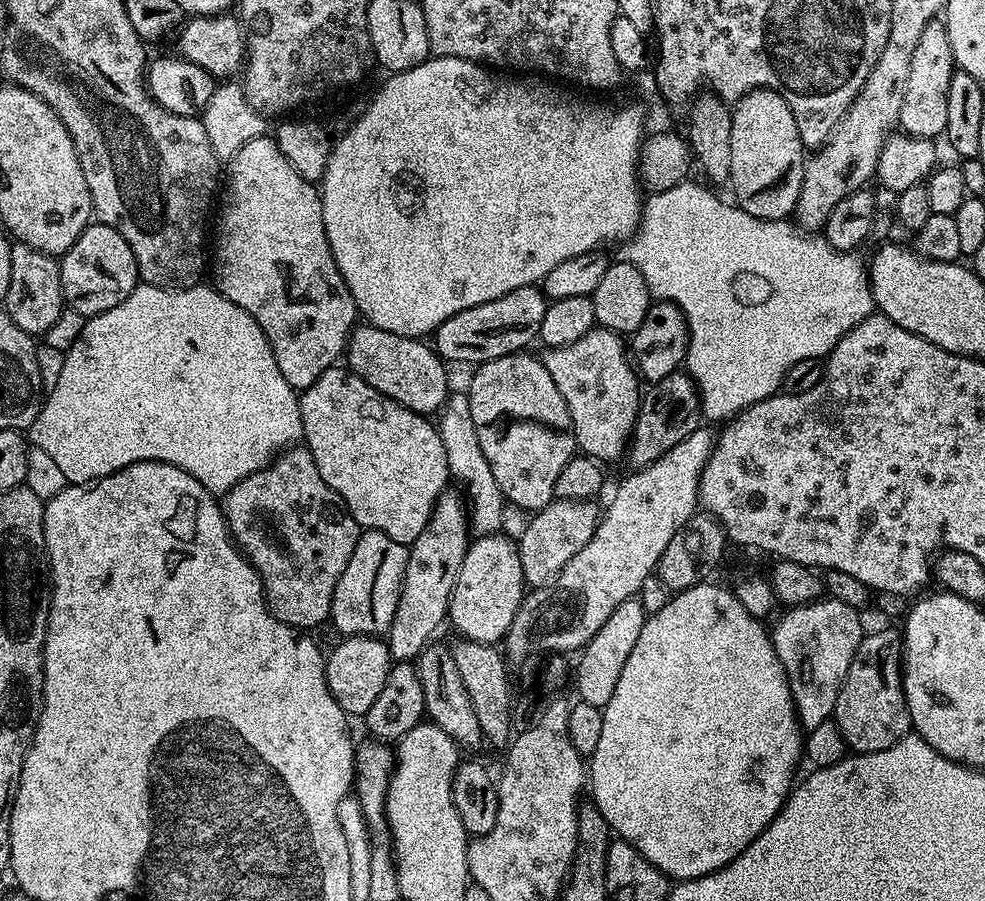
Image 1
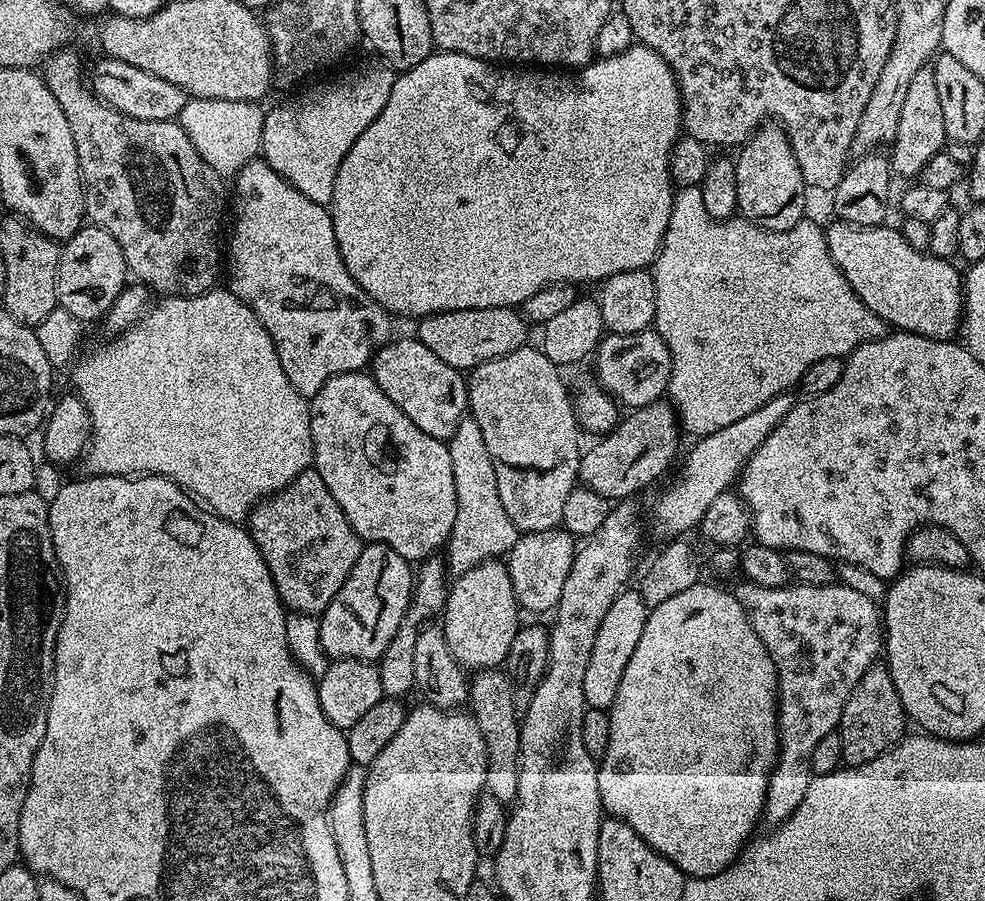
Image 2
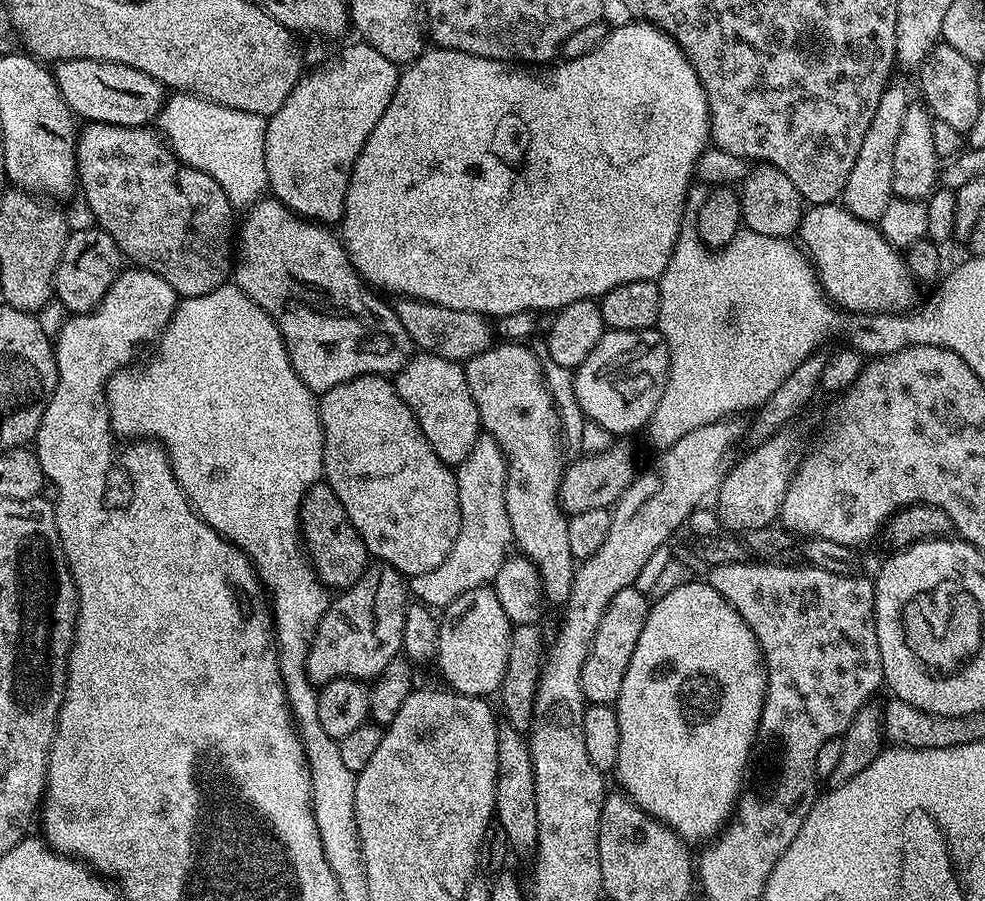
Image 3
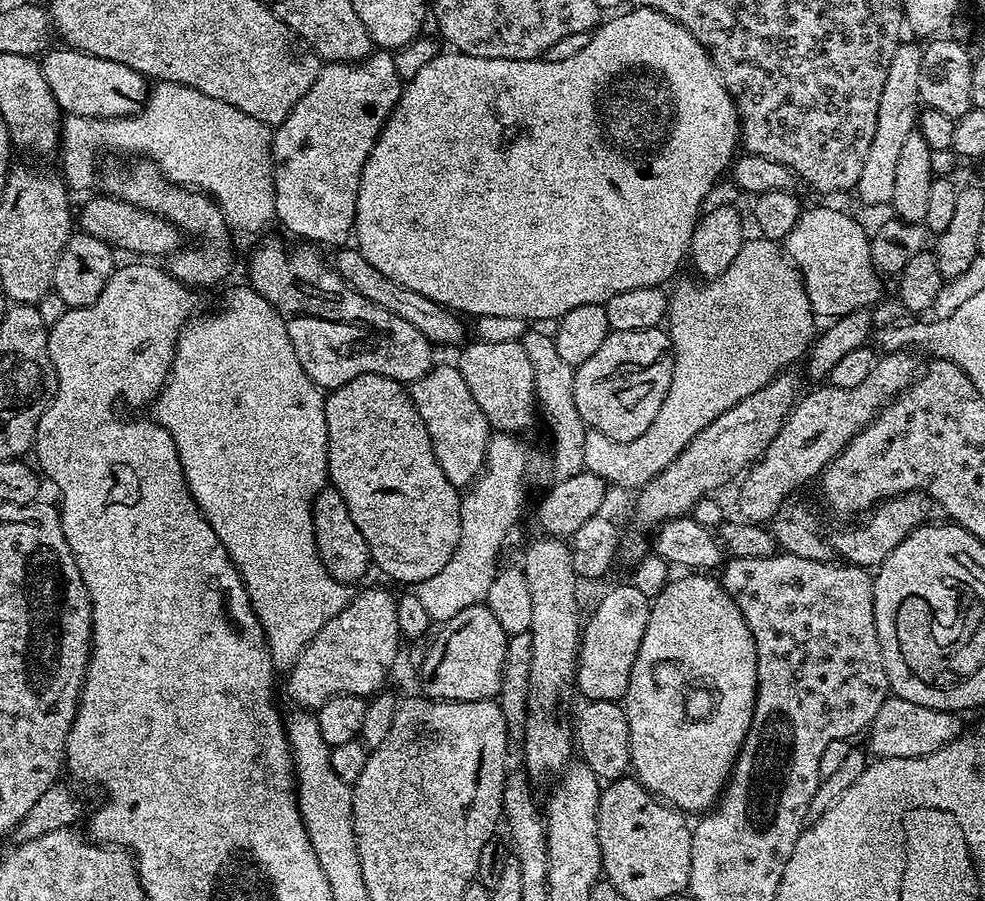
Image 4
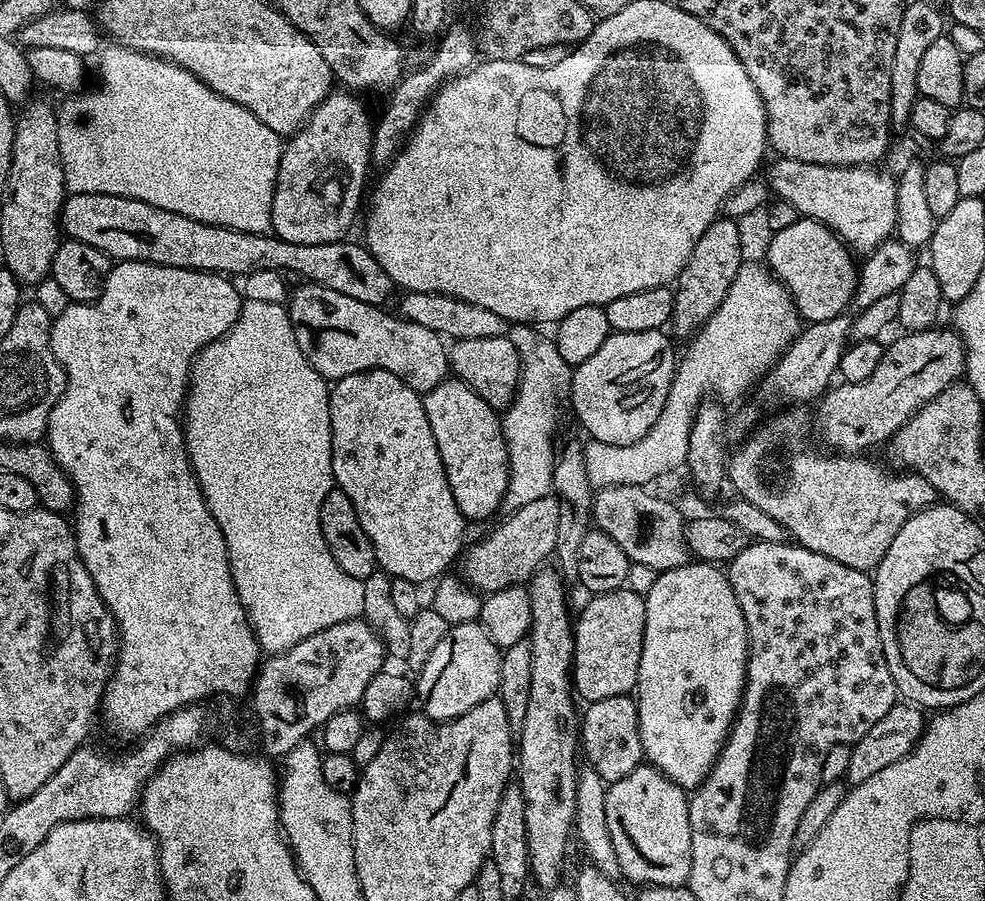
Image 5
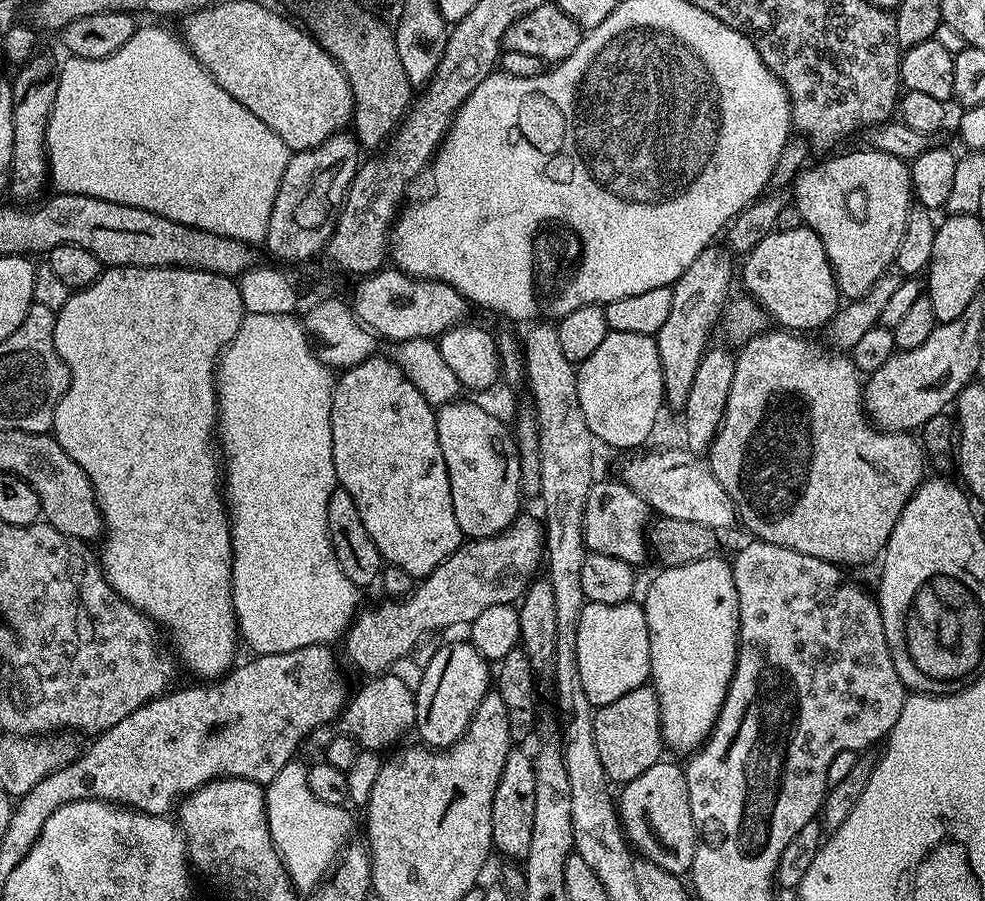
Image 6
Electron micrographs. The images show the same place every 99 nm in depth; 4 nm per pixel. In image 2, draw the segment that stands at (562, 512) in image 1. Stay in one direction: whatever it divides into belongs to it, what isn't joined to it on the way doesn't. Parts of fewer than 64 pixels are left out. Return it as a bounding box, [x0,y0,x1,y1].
[506,527,577,613]

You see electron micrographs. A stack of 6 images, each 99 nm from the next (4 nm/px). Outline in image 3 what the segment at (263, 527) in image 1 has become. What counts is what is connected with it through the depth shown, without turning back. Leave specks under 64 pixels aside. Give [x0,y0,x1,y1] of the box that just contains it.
[300,482,370,590]

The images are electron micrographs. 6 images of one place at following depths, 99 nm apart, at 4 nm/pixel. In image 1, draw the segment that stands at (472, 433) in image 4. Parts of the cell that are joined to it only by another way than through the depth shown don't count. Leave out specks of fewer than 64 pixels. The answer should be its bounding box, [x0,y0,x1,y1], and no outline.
[346,322,448,414]

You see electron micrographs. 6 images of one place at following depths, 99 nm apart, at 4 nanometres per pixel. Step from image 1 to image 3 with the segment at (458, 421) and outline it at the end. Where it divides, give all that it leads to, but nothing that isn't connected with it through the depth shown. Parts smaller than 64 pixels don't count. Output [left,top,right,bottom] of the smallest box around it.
[410,434,514,610]

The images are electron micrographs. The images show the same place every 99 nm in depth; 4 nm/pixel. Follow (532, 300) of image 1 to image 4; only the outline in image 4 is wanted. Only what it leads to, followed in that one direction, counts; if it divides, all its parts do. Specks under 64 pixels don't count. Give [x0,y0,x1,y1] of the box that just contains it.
[334,246,465,346]

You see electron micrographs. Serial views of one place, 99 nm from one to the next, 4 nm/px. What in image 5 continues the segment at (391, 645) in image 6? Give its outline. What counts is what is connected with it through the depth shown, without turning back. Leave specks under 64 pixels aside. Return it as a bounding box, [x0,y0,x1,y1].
[464,495,566,594]

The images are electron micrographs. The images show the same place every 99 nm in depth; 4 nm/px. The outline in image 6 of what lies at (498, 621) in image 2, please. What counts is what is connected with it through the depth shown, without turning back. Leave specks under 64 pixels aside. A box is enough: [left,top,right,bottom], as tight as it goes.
[415,642,490,750]

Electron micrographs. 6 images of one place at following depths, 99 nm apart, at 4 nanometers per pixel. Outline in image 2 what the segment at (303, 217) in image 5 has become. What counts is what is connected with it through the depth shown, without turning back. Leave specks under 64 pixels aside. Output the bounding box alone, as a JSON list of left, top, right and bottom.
[260,67,397,206]

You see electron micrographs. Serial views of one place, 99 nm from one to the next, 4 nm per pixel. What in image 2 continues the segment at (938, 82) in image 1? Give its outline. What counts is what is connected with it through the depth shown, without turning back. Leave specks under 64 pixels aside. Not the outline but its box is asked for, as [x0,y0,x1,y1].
[890,66,948,177]

